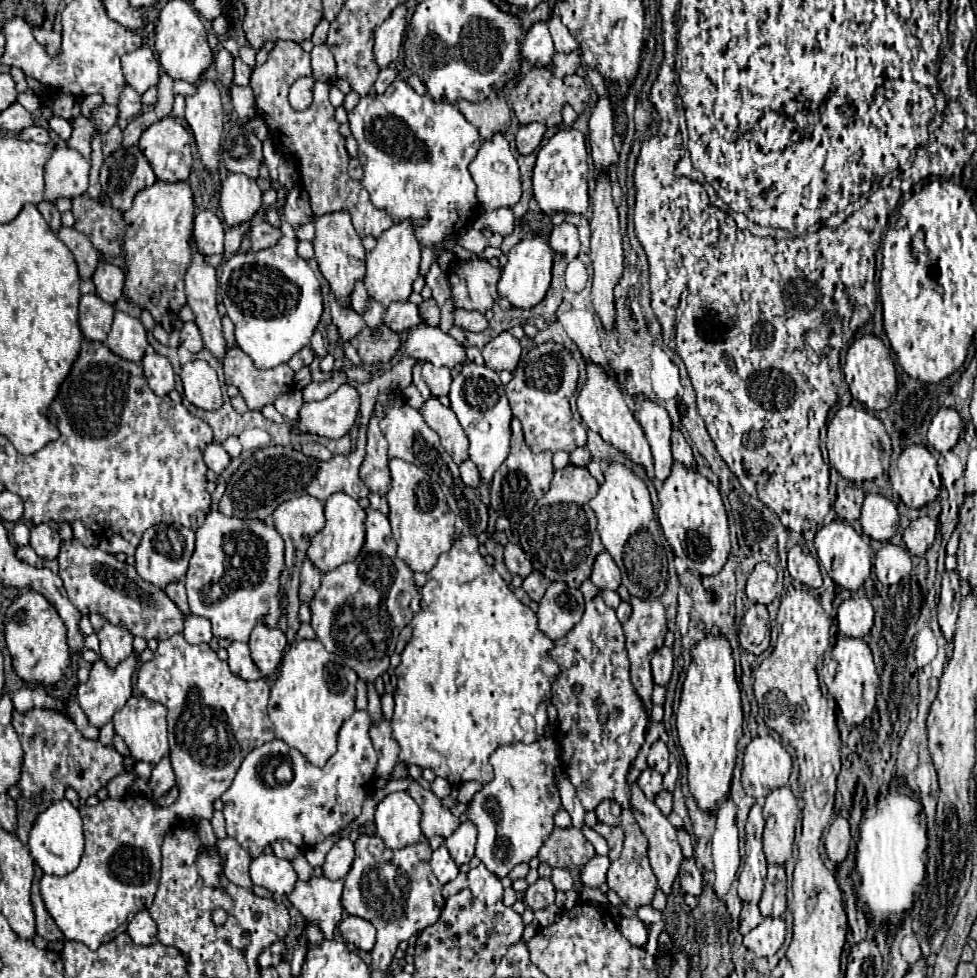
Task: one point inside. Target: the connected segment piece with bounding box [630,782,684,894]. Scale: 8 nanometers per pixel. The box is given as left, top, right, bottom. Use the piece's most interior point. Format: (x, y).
(664, 852)

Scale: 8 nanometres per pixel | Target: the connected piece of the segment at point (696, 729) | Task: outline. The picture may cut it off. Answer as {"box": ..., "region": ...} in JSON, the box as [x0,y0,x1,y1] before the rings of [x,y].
{"box":[676,634,742,812],"region":[[[706,634],[694,644],[676,712],[676,728],[688,764],[690,792],[702,810],[716,812],[718,800],[728,796],[736,762],[736,742],[738,736],[742,736],[740,686],[736,682],[732,648],[726,636]]]}

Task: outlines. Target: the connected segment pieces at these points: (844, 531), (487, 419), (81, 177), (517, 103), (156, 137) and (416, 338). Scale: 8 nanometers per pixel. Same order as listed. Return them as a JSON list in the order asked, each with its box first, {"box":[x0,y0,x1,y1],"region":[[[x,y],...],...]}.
[{"box":[814,520,872,592],"region":[[[834,520],[828,526],[824,526],[822,530],[818,530],[814,544],[816,544],[816,552],[818,552],[818,562],[826,568],[828,576],[840,588],[856,592],[864,586],[864,582],[868,580],[870,570],[872,570],[872,556],[870,556],[868,542],[852,526]]]},{"box":[450,364,510,484],"region":[[[466,364],[460,374],[452,380],[450,388],[450,406],[456,412],[464,432],[470,438],[470,460],[480,470],[480,480],[484,484],[492,482],[492,474],[498,466],[506,460],[510,452],[510,404],[504,394],[504,384],[498,378],[498,372],[490,370],[488,366]]]},{"box":[44,144,90,202],"region":[[[66,144],[56,146],[50,160],[44,166],[44,198],[56,202],[58,198],[82,196],[88,188],[90,160],[78,156]]]},{"box":[512,68,590,126],"region":[[[532,68],[512,90],[512,108],[520,124],[530,124],[530,122],[540,122],[544,126],[560,126],[562,124],[562,108],[564,104],[570,104],[578,114],[586,110],[586,104],[590,100],[590,90],[586,86],[586,80],[578,74],[574,74],[574,82],[570,80],[566,86],[564,78],[552,76],[548,68]]]},{"box":[138,116,192,180],"region":[[[164,116],[148,126],[140,136],[138,148],[150,162],[158,180],[188,180],[192,168],[190,134],[174,116]]]},{"box":[404,324,468,368],"region":[[[420,324],[410,330],[404,342],[404,352],[410,358],[432,362],[434,366],[446,368],[454,368],[458,364],[464,366],[468,362],[464,344],[460,344],[440,328],[428,324]]]}]

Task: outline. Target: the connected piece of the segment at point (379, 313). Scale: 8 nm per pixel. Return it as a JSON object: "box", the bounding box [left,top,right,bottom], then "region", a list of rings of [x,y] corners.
{"box":[362,300,384,328],"region":[[[366,300],[366,312],[362,314],[366,326],[378,328],[378,324],[382,322],[382,316],[384,316],[384,308],[380,304],[372,304],[372,300]]]}

